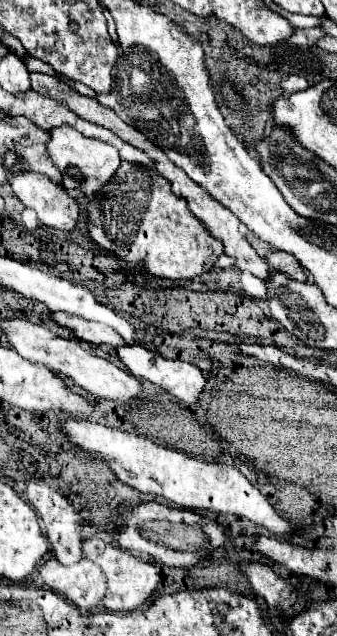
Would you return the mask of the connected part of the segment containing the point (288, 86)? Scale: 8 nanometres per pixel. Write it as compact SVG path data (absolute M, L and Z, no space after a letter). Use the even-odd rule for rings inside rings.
M286 75L282 79L282 89L286 93L296 93L296 91L302 91L306 87L308 87L308 81L304 77L300 77L300 75Z

